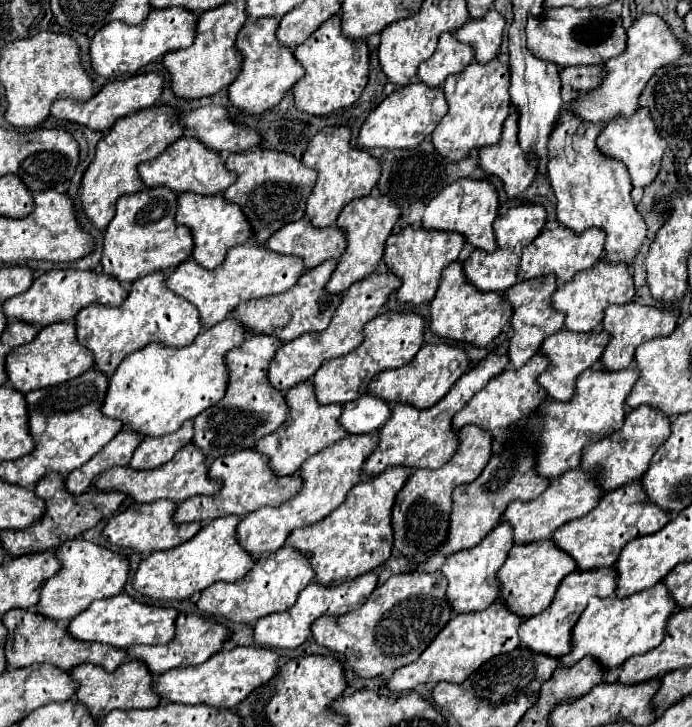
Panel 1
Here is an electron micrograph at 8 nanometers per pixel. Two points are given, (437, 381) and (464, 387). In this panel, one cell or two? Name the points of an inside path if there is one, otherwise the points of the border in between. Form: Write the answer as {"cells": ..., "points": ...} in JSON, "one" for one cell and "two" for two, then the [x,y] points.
{"cells":"two","points":[[431,408],[439,400],[446,397],[447,392],[455,385],[455,382],[463,374],[466,374],[472,365]]}

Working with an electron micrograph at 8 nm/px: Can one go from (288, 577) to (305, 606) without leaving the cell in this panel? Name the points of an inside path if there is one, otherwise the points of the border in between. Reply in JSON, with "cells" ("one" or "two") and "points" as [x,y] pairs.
{"cells":"two","points":[[254,625],[263,616],[268,616],[275,612],[285,612],[285,610],[292,608],[301,590],[304,590],[314,581]]}

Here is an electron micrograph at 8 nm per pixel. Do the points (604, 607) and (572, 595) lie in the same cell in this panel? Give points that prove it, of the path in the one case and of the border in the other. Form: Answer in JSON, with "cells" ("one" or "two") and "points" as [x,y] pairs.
{"cells":"two","points":[[560,659],[572,650],[572,631],[579,621],[580,615],[583,615],[583,612],[586,610],[588,599],[595,596],[613,596]]}

